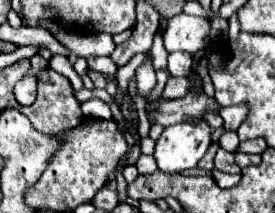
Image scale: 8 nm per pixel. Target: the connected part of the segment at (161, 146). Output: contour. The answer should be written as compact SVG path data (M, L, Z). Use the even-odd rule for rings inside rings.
M205 118L165 128L155 146L155 160L159 170L175 174L195 168L211 146L211 134L213 128Z

